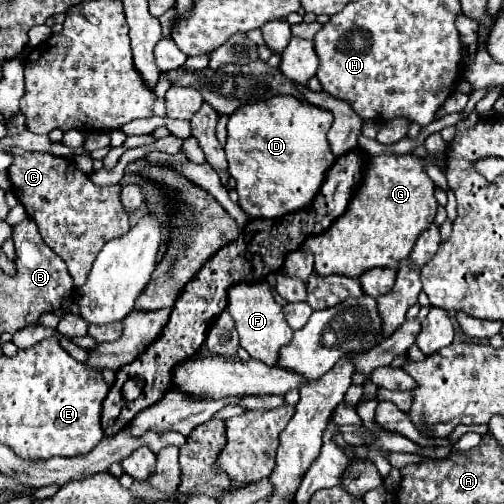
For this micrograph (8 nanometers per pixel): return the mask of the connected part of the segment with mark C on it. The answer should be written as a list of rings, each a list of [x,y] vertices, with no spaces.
[[[9,147],[9,153],[13,155],[13,163],[7,169],[11,191],[21,201],[27,215],[37,223],[43,241],[67,263],[75,289],[81,287],[103,245],[131,229],[127,211],[119,201],[121,187],[95,185],[87,173],[79,171],[75,163],[65,157],[33,153],[21,147]]]

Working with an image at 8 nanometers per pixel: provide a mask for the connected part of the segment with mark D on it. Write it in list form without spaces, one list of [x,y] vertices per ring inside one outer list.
[[[275,95],[269,101],[241,105],[235,109],[235,113],[229,117],[227,123],[229,135],[225,143],[225,153],[227,153],[229,173],[237,181],[235,191],[239,193],[239,205],[247,215],[281,217],[285,213],[305,209],[313,201],[317,189],[321,189],[321,181],[325,179],[325,173],[331,169],[335,161],[327,141],[327,131],[331,123],[333,123],[333,115],[327,109],[317,109],[315,105],[295,99],[293,95]]]

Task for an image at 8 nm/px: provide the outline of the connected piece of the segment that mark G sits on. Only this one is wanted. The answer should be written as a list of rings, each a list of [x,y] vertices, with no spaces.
[[[407,153],[407,155],[377,155],[369,161],[365,175],[363,175],[361,189],[357,189],[357,193],[349,201],[347,211],[325,233],[309,237],[301,245],[301,251],[313,253],[315,273],[321,277],[347,275],[347,277],[357,279],[357,277],[361,277],[361,273],[365,273],[367,269],[373,269],[373,267],[397,269],[399,261],[409,257],[419,233],[423,229],[427,229],[429,223],[433,223],[433,219],[435,219],[437,199],[435,199],[433,191],[435,191],[435,183],[427,177],[423,165],[419,163],[419,159],[415,155],[411,155],[411,153]]]

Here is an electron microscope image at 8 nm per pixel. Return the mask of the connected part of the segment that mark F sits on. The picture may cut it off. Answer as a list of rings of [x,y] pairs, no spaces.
[[[261,281],[261,283],[237,283],[229,289],[227,293],[229,305],[227,311],[235,319],[237,333],[241,337],[241,347],[257,361],[263,361],[267,365],[275,365],[281,345],[287,345],[293,339],[293,329],[287,325],[281,307],[275,303],[271,295],[271,287]]]

